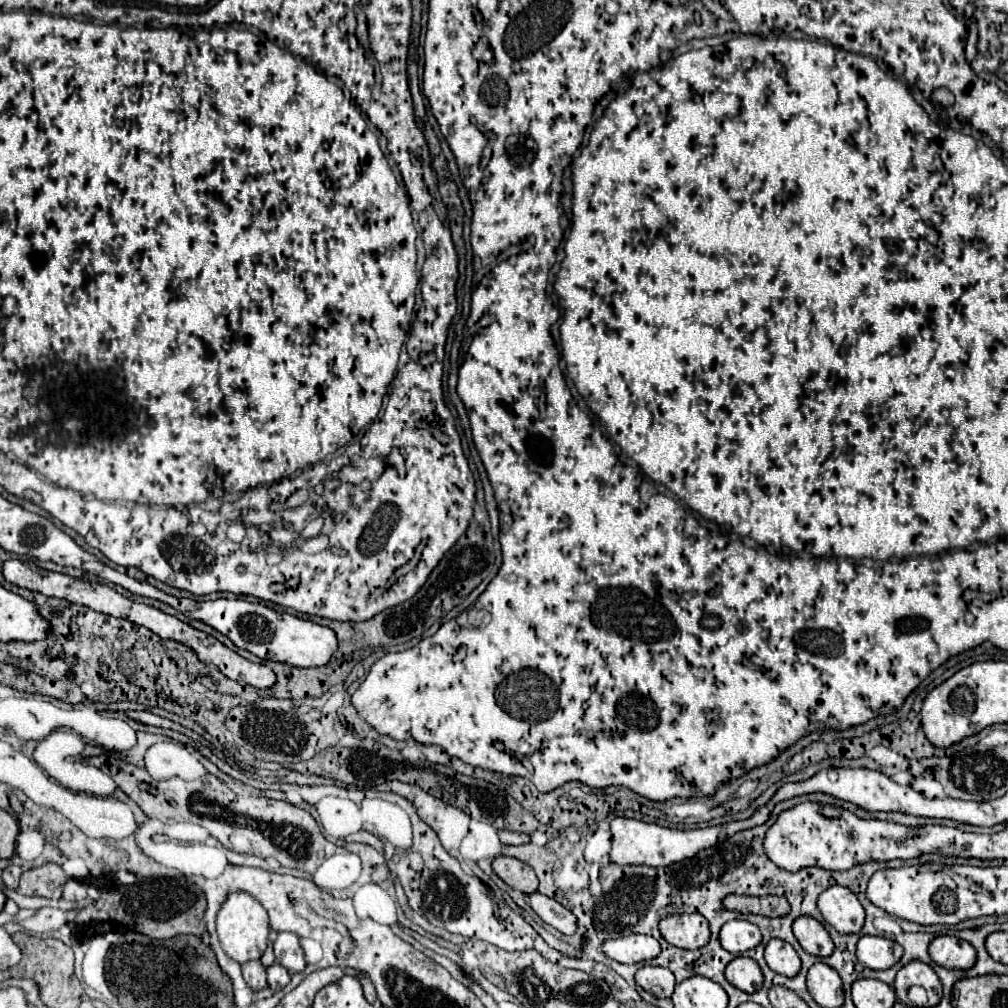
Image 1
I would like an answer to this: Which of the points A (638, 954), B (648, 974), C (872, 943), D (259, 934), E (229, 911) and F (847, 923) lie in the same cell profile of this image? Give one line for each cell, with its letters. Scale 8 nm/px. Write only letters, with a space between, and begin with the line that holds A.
A
B
C
D E
F

